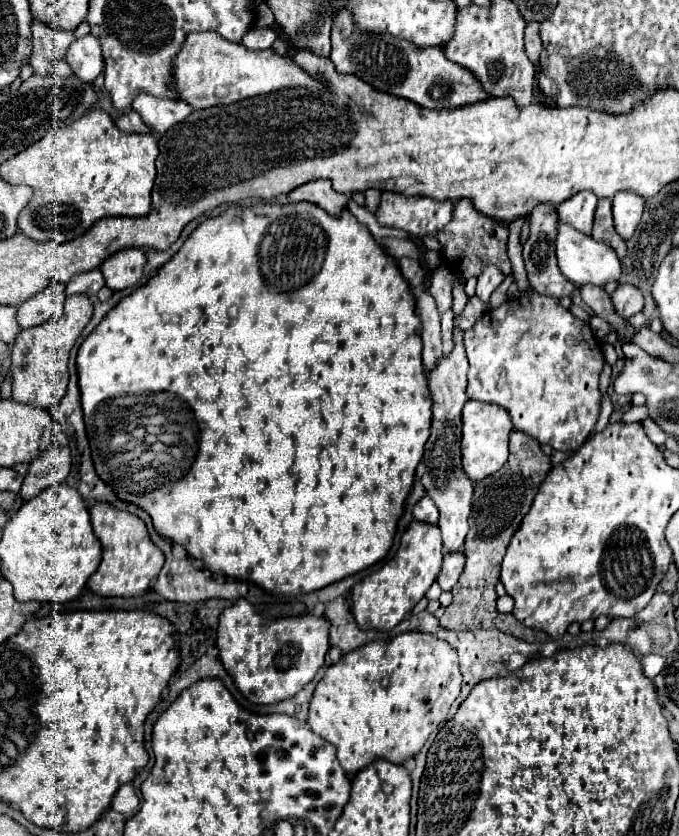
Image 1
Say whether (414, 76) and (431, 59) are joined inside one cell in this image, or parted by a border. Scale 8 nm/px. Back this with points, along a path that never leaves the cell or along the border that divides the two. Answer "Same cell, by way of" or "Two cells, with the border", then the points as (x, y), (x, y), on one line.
Same cell, by way of (424, 70)

